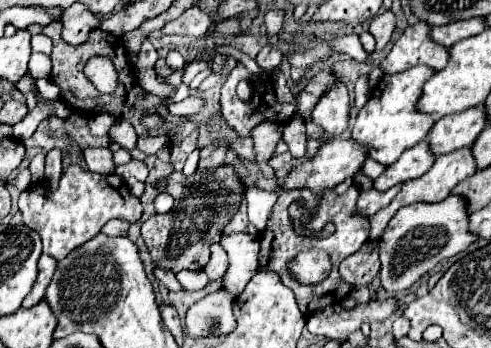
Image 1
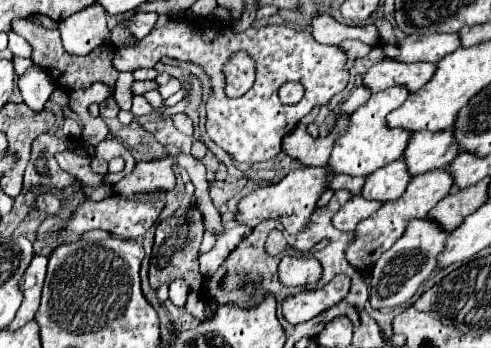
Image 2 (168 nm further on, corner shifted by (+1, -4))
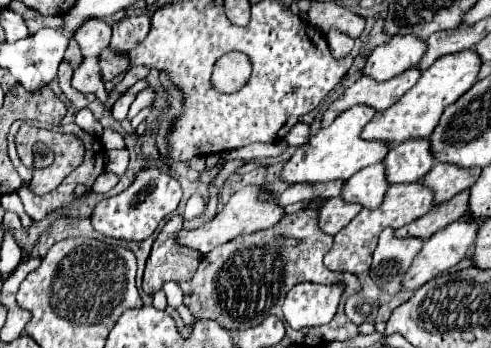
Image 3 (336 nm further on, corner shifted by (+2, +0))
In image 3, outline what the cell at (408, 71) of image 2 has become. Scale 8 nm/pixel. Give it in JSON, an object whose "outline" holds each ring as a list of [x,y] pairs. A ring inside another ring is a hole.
{"outline":[[[411,67],[389,81],[373,81],[373,77],[361,75],[361,79],[357,79],[337,101],[329,105],[329,109],[323,113],[321,123],[323,127],[331,125],[339,113],[351,109],[353,105],[371,105],[377,111],[385,111],[393,103],[397,103],[399,97],[405,95],[405,91],[409,91],[417,83],[419,77],[421,69],[417,67]]]}

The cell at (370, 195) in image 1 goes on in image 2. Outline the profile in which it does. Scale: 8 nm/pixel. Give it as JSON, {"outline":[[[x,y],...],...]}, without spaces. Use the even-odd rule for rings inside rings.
{"outline":[[[360,195],[356,197],[350,197],[338,211],[336,215],[332,217],[332,225],[340,231],[352,231],[360,219],[366,219],[370,217],[374,211],[378,211],[382,203],[378,201],[368,201],[368,199],[362,199]]]}

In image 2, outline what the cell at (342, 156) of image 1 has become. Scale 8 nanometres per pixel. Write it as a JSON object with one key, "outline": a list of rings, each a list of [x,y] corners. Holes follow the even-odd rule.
{"outline":[[[302,167],[302,169],[290,171],[280,183],[260,187],[260,189],[248,193],[246,197],[242,197],[234,219],[250,229],[254,229],[258,223],[262,223],[266,219],[276,219],[284,225],[284,229],[290,235],[296,235],[308,225],[308,217],[316,209],[318,197],[326,191],[328,179],[330,177],[326,177],[326,167]]]}

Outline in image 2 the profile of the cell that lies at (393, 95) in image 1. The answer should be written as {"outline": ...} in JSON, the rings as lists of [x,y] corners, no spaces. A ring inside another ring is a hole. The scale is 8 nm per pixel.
{"outline":[[[386,89],[382,93],[372,95],[362,107],[358,107],[350,115],[350,123],[346,131],[336,137],[332,145],[332,153],[328,159],[328,173],[332,175],[370,175],[378,167],[392,163],[402,157],[402,149],[406,149],[406,141],[410,139],[410,133],[402,133],[402,129],[386,129],[386,115],[400,107],[404,99],[408,97],[406,89]]]}

